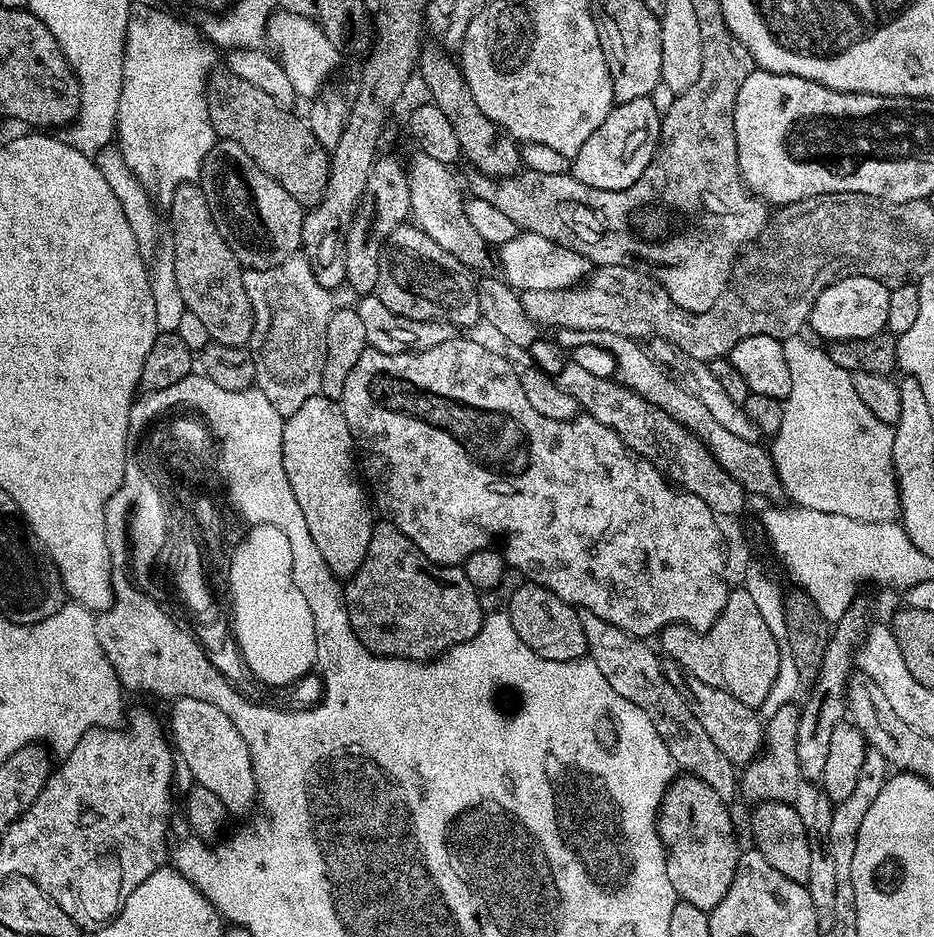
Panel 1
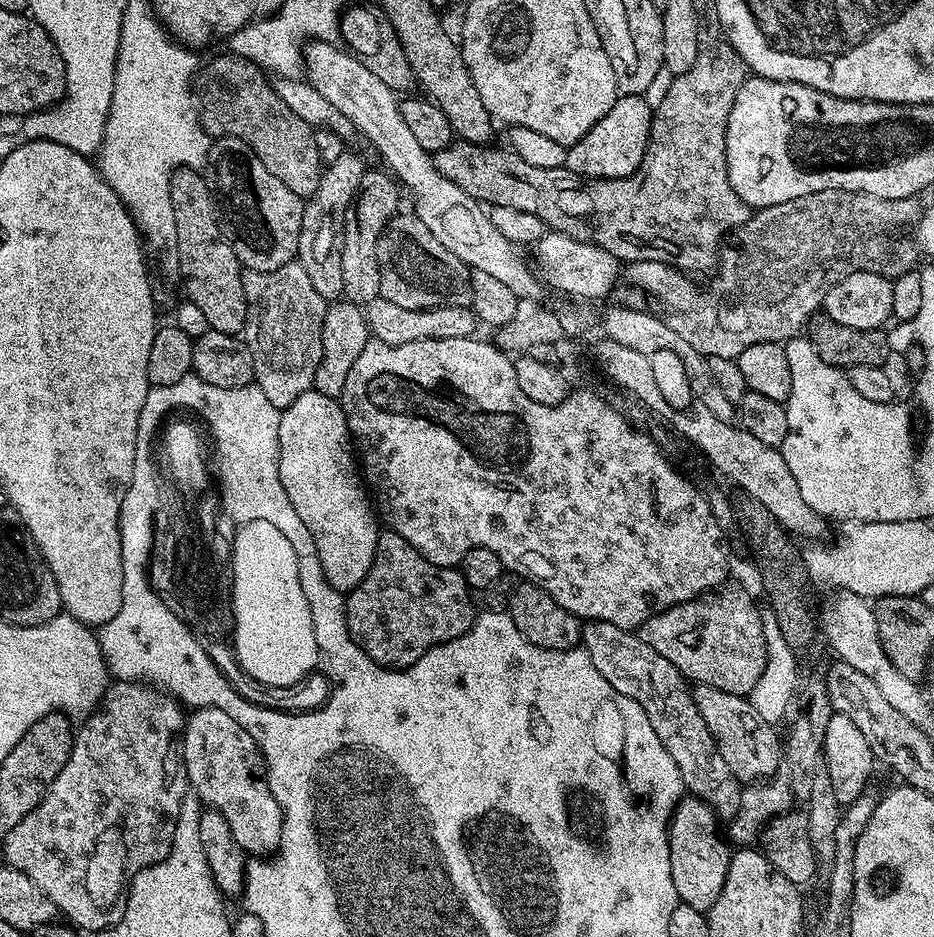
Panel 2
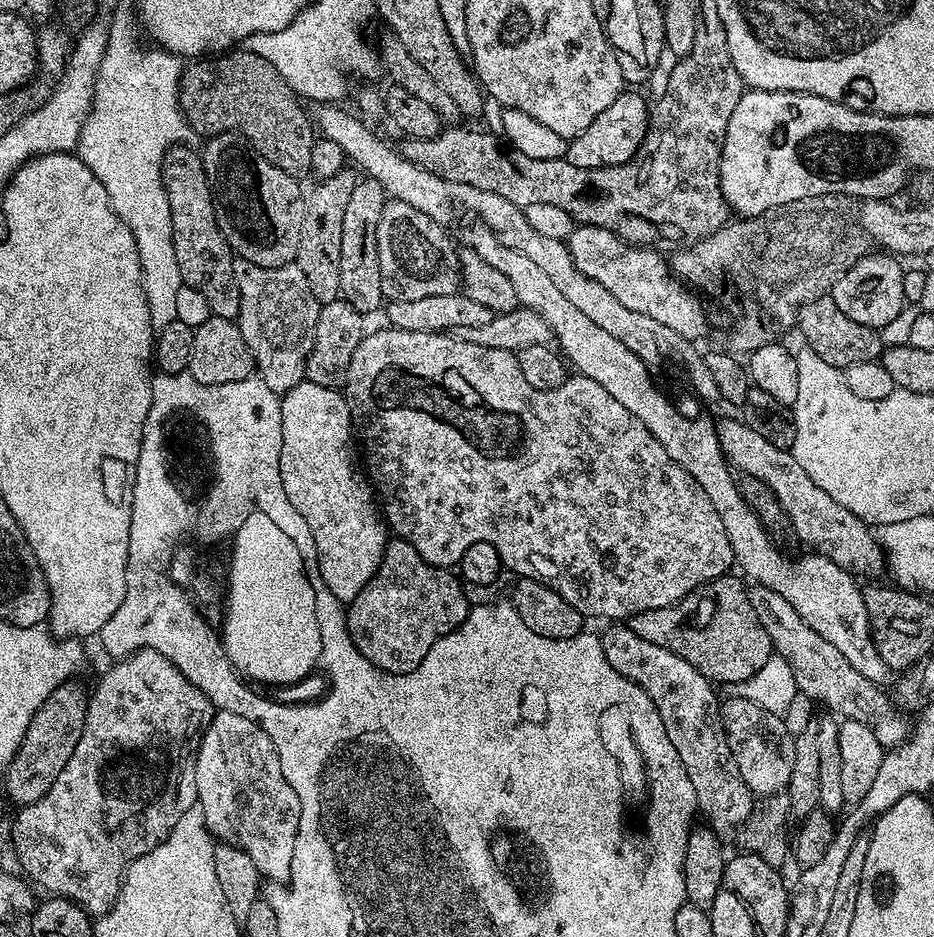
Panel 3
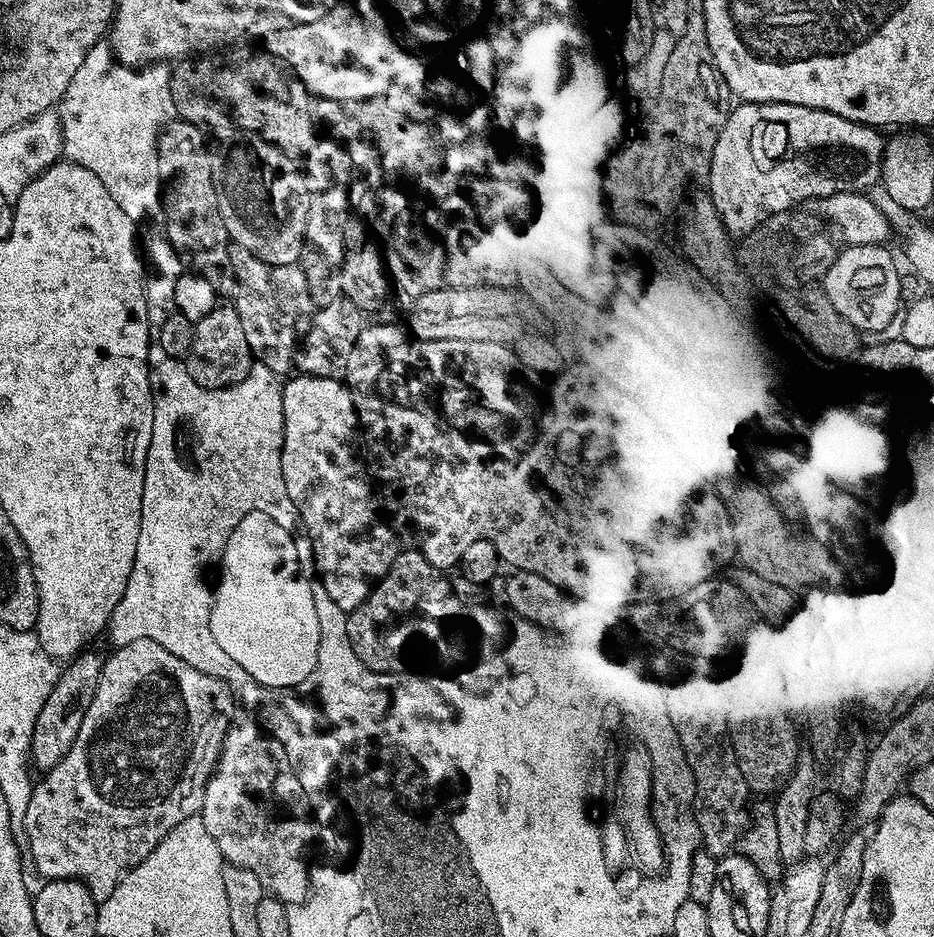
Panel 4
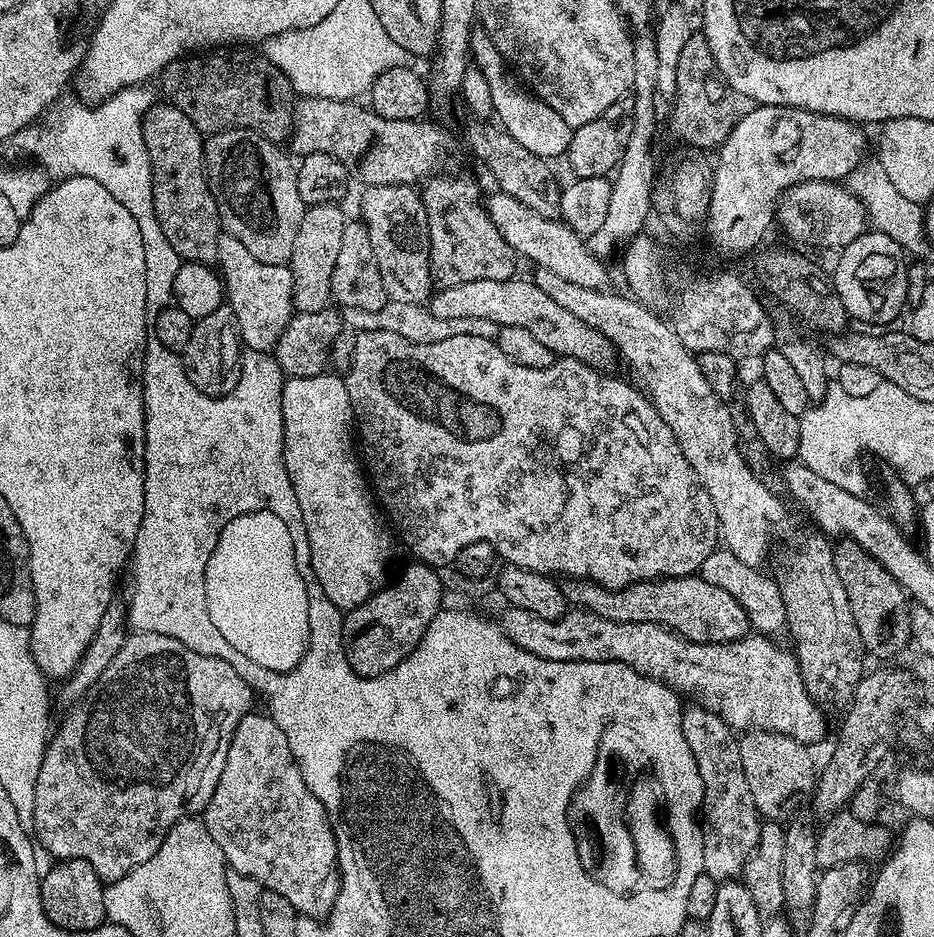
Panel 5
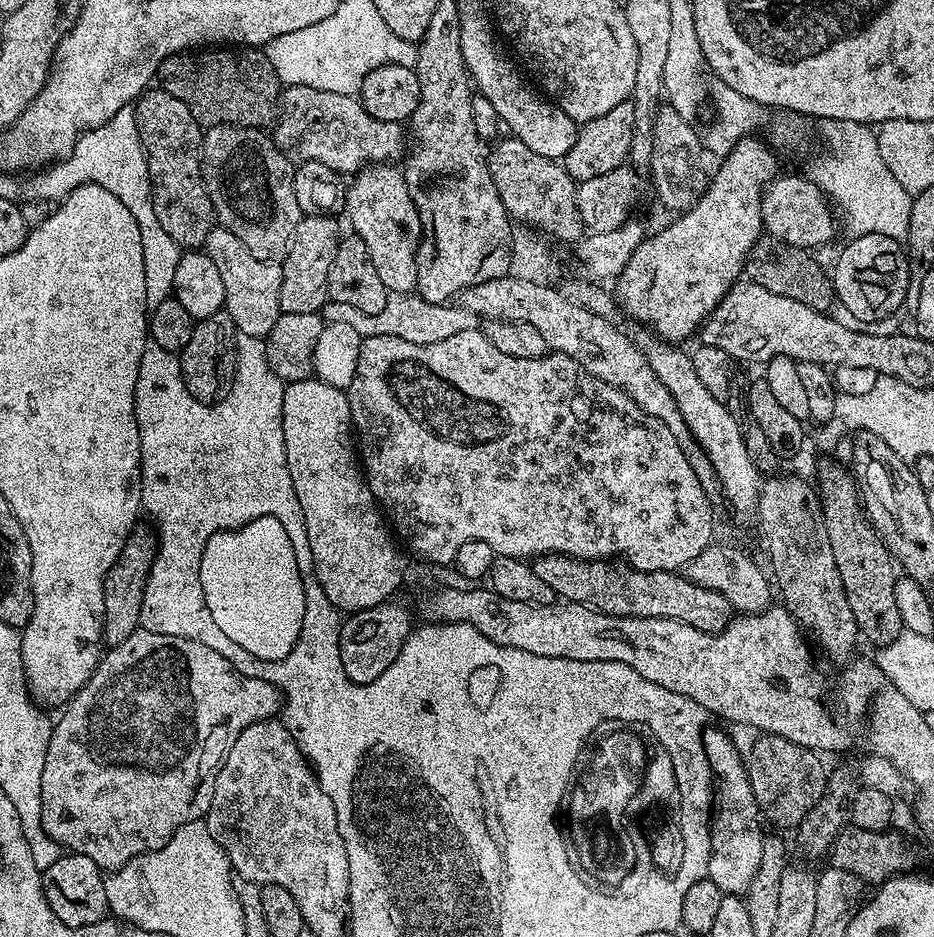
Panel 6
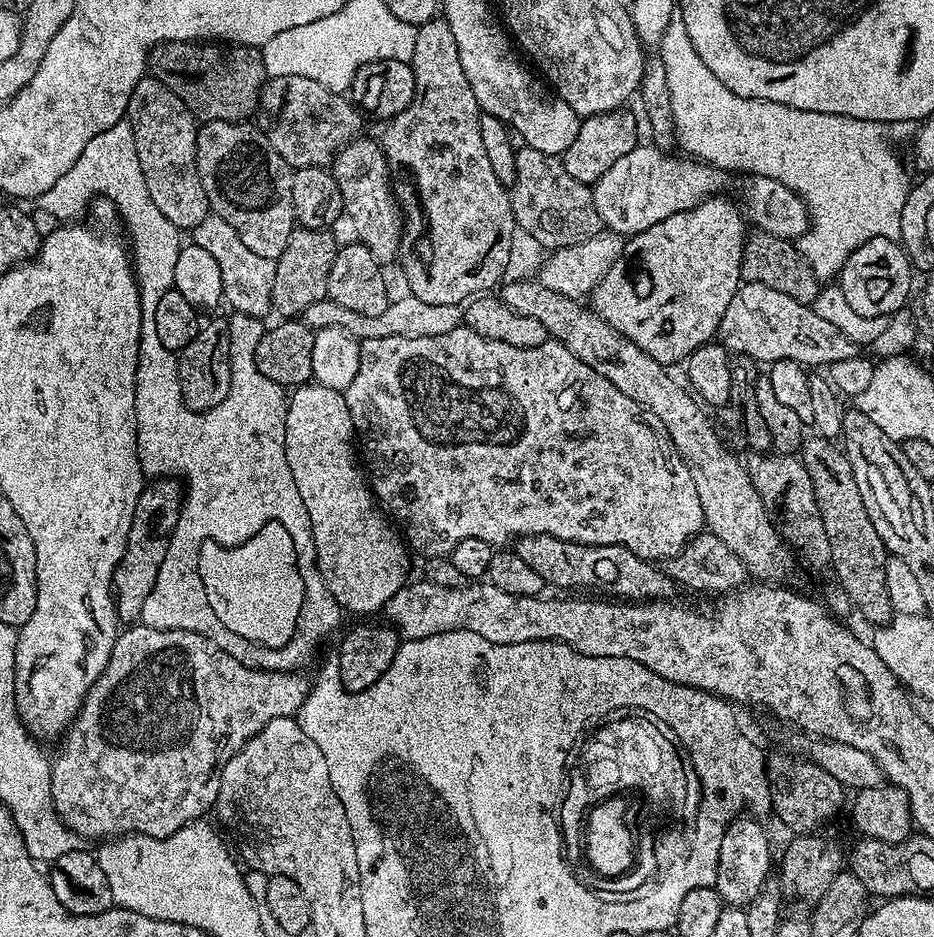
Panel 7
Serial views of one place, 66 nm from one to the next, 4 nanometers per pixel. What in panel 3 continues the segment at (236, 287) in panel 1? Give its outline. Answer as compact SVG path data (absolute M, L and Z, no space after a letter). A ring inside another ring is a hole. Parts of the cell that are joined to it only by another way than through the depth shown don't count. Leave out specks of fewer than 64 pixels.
M192 146L171 148L162 166L166 198L170 198L170 222L174 226L174 254L178 254L180 278L210 302L214 316L236 320L240 314L240 295L232 273L234 253L218 226L214 189L208 181L201 153L188 147Z

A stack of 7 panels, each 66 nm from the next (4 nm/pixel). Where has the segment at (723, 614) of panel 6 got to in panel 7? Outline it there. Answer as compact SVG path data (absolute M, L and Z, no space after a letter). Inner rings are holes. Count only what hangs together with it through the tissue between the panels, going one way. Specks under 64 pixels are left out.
M538 534L537 536L521 536L515 541L514 551L522 562L527 562L530 570L538 573L538 578L544 580L545 585L556 588L593 588L593 593L603 594L608 598L619 598L624 602L668 602L678 592L676 581L670 579L663 567L657 566L653 561L638 558L634 550L621 544L610 546L594 546L593 544L579 544L566 542L560 538Z

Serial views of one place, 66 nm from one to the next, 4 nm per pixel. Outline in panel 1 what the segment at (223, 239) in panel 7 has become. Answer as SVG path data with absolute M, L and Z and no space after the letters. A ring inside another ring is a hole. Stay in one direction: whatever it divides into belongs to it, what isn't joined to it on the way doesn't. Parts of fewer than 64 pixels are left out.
M302 254L286 258L286 262L273 268L247 269L244 285L246 298L250 298L250 306L254 310L250 351L256 367L255 387L270 398L270 406L274 406L280 416L287 418L310 398L321 395L322 370L326 366L326 326L330 326L334 311L333 293L323 288L318 278L314 278L314 270Z

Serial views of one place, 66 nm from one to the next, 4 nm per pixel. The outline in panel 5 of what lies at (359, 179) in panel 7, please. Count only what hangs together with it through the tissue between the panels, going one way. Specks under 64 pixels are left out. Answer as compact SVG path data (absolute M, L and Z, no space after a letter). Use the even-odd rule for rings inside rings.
M378 184L367 189L359 215L370 234L384 289L398 302L424 304L434 291L430 274L430 230L421 193L407 184Z

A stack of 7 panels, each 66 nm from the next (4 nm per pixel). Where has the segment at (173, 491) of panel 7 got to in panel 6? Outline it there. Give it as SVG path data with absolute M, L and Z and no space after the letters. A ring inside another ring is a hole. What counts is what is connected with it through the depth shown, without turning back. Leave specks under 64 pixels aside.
M140 526L128 536L122 554L118 554L114 566L110 566L110 570L104 579L103 643L105 645L115 646L126 642L126 638L130 638L130 634L134 634L140 628L142 598L152 563L156 561L158 549L157 537L151 531L149 532L143 526Z

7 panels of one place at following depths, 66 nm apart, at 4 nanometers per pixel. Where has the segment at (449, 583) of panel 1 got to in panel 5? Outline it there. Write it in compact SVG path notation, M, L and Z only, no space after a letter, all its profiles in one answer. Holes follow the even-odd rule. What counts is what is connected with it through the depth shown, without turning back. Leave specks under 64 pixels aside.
M411 563L396 581L385 583L369 600L343 613L344 653L359 676L381 676L398 666L418 646L422 634L441 611L440 599L446 596L446 589L440 584L439 571L430 564Z

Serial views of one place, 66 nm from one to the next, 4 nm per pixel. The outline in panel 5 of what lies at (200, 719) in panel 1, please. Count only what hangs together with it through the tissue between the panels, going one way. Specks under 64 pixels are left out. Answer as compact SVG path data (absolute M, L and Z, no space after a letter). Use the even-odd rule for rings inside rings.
M249 714L242 718L242 722L237 723L226 754L226 766L222 770L222 778L218 778L218 786L214 790L210 802L204 807L202 821L206 830L210 832L211 837L218 844L219 849L222 850L228 868L238 870L238 874L254 877L260 883L261 889L274 894L282 894L282 898L287 898L290 906L294 906L294 910L301 917L324 918L331 912L336 896L340 893L340 870L336 863L336 831L332 829L332 824L328 820L328 812L322 806L322 802L318 798L314 798L310 786L306 786L304 775L296 765L296 759L290 750L290 742L286 742L286 734L282 734L282 730L278 730L278 726L270 717L261 714Z

